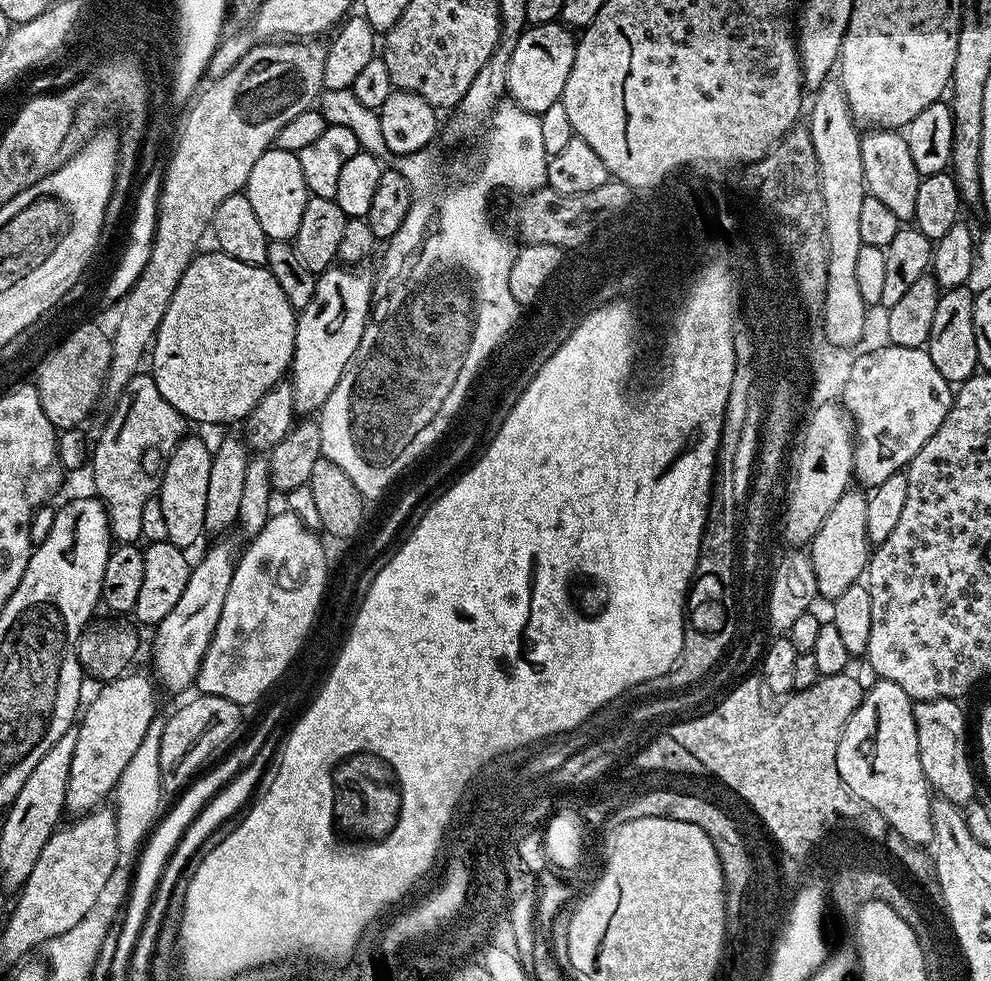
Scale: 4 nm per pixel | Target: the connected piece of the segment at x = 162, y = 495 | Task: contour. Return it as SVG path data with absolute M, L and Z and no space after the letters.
M185 435L183 440L170 454L168 464L164 468L164 476L160 479L158 497L161 502L163 521L166 522L168 541L174 546L188 550L191 544L196 544L200 536L205 535L204 519L206 518L206 490L210 487L210 466L212 465L213 449L207 448L198 437Z

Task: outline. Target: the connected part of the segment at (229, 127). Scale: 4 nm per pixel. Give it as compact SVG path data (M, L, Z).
M258 42L237 62L230 74L211 81L207 85L209 88L191 101L184 129L176 140L176 153L166 160L150 256L132 289L118 304L120 317L116 320L116 329L110 332L112 357L104 379L105 397L120 396L126 382L141 371L140 363L143 360L145 363L146 353L151 349L158 326L166 314L166 306L170 298L174 298L174 290L178 290L178 282L182 282L186 266L190 266L192 259L201 251L200 239L209 235L214 210L218 210L218 206L222 206L222 202L235 192L247 189L254 162L258 162L258 158L275 145L278 130L317 103L316 95L324 88L325 51L325 45L320 45L320 42Z

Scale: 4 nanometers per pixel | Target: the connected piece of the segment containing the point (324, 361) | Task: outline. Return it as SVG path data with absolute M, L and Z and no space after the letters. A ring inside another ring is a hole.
M333 266L319 273L314 286L314 298L299 309L296 317L296 337L294 338L294 354L290 369L290 383L294 390L294 406L297 413L316 414L324 407L326 398L334 394L334 386L342 378L350 358L354 358L354 350L358 350L358 342L362 342L364 327L372 311L373 273L363 272L360 266Z

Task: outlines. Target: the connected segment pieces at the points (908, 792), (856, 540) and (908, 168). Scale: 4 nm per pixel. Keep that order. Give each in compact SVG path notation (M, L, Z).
M877 679L873 688L865 691L862 702L846 722L838 742L836 761L842 782L854 795L862 798L888 823L891 830L910 842L931 845L933 793L918 758L918 734L912 713L913 701L894 682Z
M849 490L838 498L834 510L826 514L816 537L810 541L810 555L814 574L816 575L816 591L825 601L831 602L839 598L842 590L857 583L865 575L870 545L866 534L867 495L863 491Z
M891 128L868 130L861 135L860 145L867 195L878 198L878 202L885 204L894 218L901 222L915 221L914 201L918 198L918 186L922 177L918 166L914 166L914 158L910 158L910 146L906 146L903 131Z

